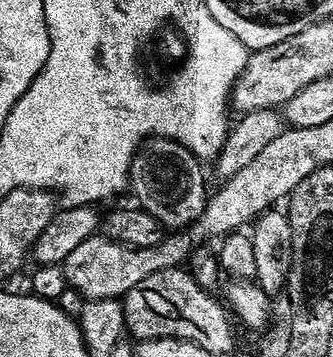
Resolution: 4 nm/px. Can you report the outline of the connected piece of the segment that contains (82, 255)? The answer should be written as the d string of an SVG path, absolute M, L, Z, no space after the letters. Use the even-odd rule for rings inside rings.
M170 233L165 236L159 247L140 249L125 247L105 237L95 237L84 241L72 252L72 257L64 264L66 285L71 291L78 291L87 301L104 301L105 299L125 300L126 294L140 281L148 281L152 273L167 271L173 267L182 267L191 262L195 254L194 239L190 233Z

